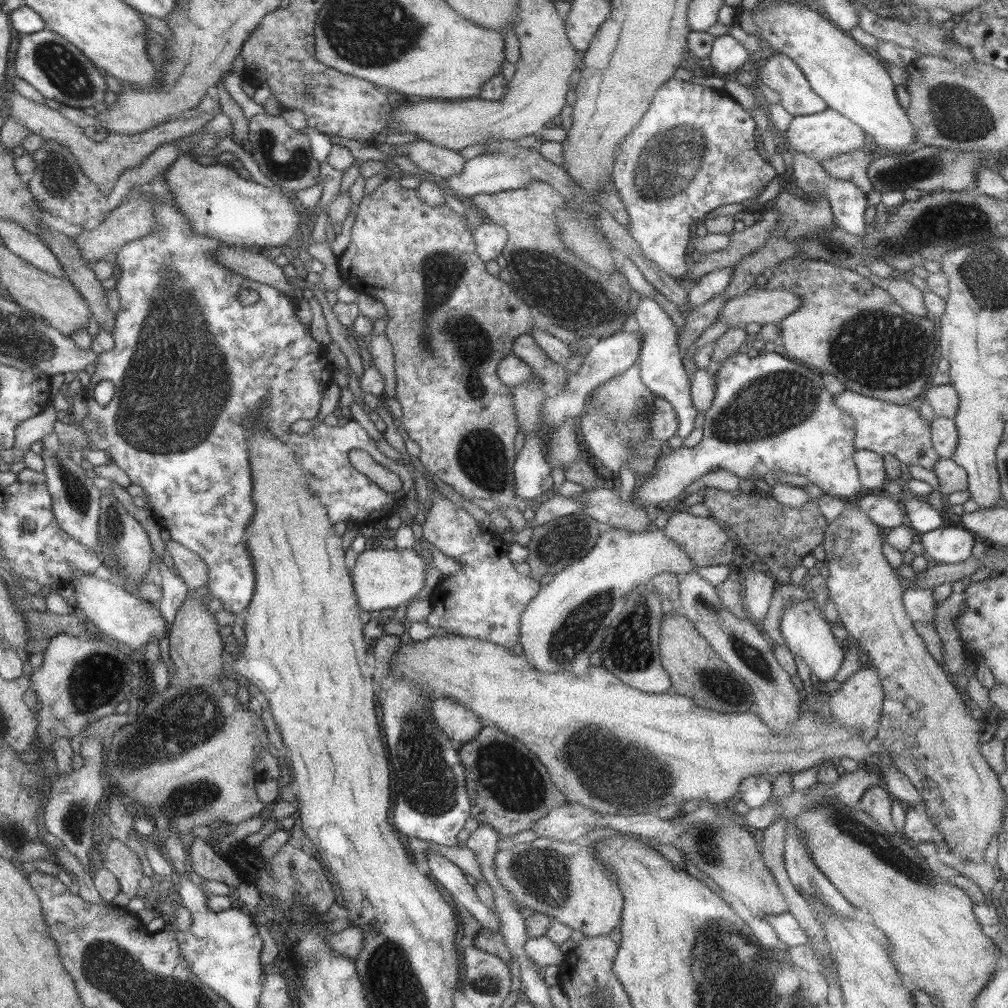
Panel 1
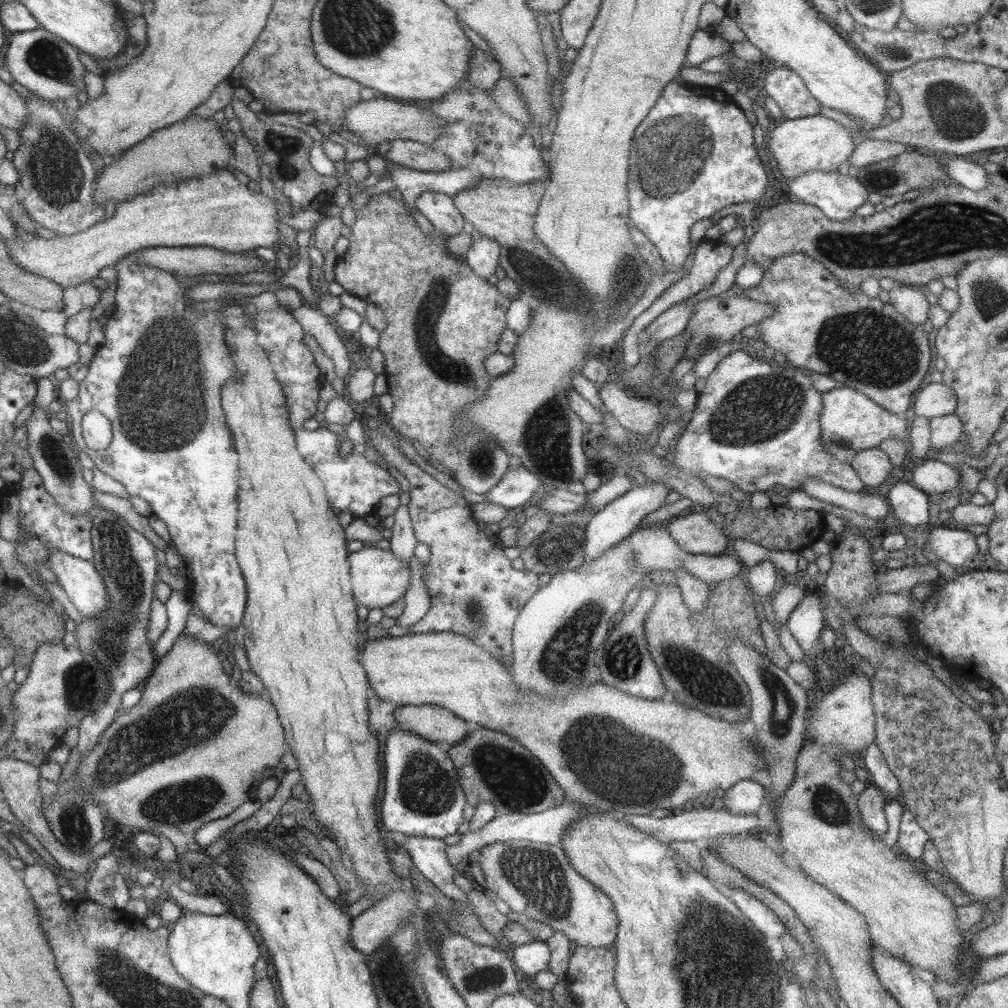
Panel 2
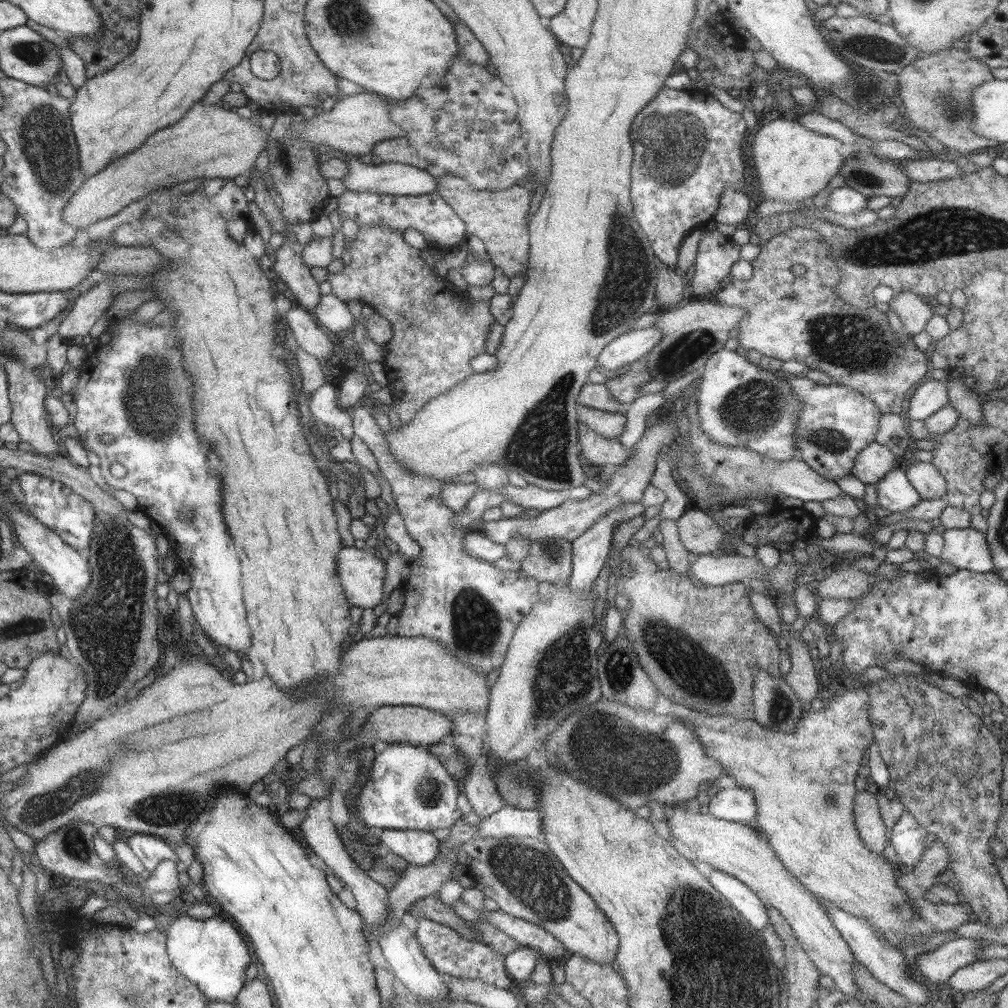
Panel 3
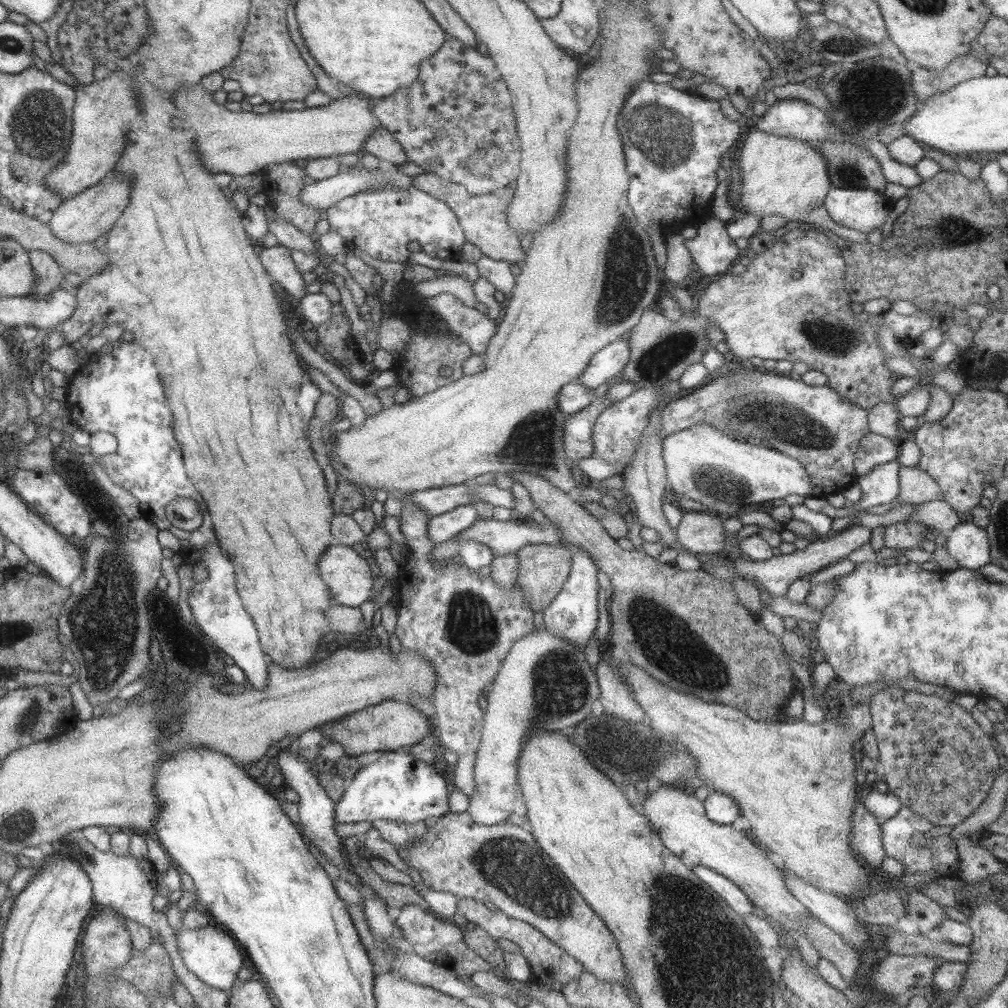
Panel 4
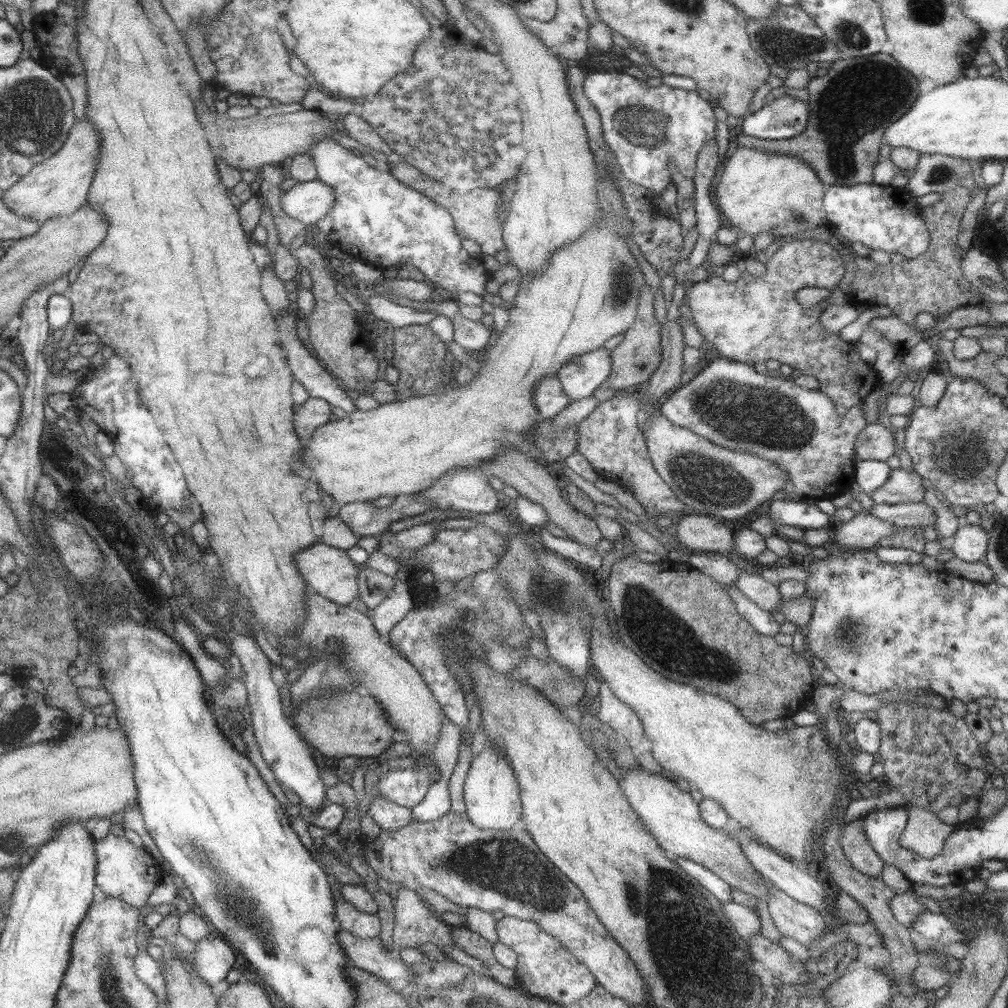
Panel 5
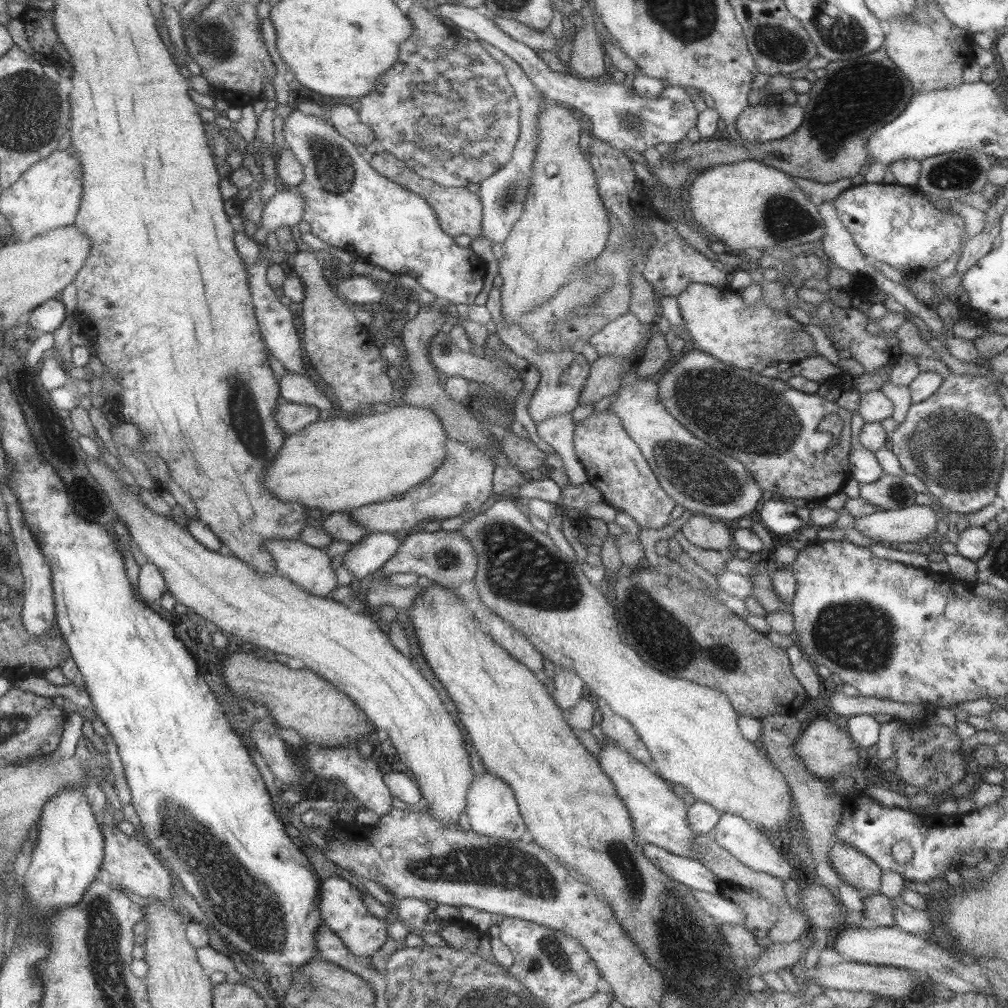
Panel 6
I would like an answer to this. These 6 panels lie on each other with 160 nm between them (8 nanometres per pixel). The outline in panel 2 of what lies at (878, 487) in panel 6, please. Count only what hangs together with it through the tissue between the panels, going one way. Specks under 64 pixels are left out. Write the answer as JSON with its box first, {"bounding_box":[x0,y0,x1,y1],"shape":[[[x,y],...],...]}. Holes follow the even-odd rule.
{"bounding_box":[912,458,960,494],"shape":[[[919,458],[912,466],[913,486],[929,494],[952,491],[960,480],[960,473],[953,466],[928,458]]]}

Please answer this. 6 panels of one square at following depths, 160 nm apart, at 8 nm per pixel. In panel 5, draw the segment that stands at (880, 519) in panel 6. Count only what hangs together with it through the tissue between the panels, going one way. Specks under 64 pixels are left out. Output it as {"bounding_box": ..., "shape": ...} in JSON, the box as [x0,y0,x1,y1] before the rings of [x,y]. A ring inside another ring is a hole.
{"bounding_box":[829,512,902,549],"shape":[[[858,512],[849,520],[843,524],[833,526],[830,533],[833,535],[833,540],[829,543],[833,546],[841,549],[874,549],[876,543],[884,537],[891,536],[893,533],[902,530],[899,526],[895,524],[885,523],[879,518],[868,514],[867,512]]]}

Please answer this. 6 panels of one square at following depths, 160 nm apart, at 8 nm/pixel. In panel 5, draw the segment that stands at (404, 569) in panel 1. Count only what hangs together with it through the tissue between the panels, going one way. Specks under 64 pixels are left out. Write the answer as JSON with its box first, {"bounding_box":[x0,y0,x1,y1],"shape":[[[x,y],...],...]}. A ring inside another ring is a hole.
{"bounding_box":[293,542,359,605],"shape":[[[317,542],[296,553],[293,565],[295,565],[299,577],[311,590],[337,604],[358,605],[357,574],[359,574],[359,570],[356,568],[357,565],[348,559],[345,550],[327,547],[327,545]]]}

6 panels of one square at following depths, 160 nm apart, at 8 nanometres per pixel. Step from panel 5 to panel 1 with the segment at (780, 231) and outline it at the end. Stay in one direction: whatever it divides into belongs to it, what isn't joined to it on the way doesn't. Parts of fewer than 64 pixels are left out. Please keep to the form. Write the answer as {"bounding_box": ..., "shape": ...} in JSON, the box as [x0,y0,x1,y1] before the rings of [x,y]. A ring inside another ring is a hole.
{"bounding_box":[782,108,865,163],"shape":[[[827,108],[805,116],[792,116],[788,127],[782,132],[789,153],[801,153],[817,163],[835,159],[844,153],[851,153],[865,146],[864,132],[853,121]]]}

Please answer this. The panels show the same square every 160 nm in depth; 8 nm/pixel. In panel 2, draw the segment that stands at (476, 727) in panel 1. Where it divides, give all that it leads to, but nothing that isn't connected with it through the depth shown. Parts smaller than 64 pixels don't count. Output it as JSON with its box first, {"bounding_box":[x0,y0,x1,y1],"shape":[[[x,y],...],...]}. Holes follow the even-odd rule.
{"bounding_box":[392,704,465,745],"shape":[[[431,704],[396,706],[392,728],[408,730],[431,742],[453,745],[465,736],[465,720]]]}

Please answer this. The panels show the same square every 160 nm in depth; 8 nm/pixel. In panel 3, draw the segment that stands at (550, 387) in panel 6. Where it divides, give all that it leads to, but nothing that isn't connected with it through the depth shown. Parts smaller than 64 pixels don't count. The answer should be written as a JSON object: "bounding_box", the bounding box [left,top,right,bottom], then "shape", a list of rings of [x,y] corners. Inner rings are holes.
{"bounding_box":[596,326,660,370],"shape":[[[654,326],[624,332],[599,351],[596,364],[604,370],[617,370],[625,364],[633,366],[653,348],[659,337],[660,332]]]}

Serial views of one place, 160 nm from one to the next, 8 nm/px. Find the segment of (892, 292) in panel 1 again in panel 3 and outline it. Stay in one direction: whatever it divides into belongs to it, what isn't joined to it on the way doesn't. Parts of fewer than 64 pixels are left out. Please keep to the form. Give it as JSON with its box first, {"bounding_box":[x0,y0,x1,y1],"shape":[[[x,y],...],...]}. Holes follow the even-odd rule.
{"bounding_box":[887,292,933,335],"shape":[[[912,292],[895,293],[894,297],[887,304],[895,314],[897,314],[902,326],[909,335],[919,334],[924,329],[925,323],[931,318],[933,302]]]}

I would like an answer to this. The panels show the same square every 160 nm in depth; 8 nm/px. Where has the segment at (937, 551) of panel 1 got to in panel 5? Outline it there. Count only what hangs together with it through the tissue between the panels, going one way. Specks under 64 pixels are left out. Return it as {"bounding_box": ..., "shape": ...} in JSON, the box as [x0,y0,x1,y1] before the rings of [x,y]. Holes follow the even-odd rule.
{"bounding_box":[952,525,988,562],"shape":[[[979,525],[959,526],[952,536],[952,552],[965,562],[985,562],[988,533]]]}

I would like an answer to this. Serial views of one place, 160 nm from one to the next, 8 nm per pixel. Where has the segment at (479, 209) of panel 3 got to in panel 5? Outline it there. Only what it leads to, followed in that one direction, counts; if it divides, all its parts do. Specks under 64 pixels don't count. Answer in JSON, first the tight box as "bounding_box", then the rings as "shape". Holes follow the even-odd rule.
{"bounding_box":[387,162,504,260],"shape":[[[389,162],[388,164],[387,171],[393,178],[396,178],[401,184],[420,192],[423,196],[429,197],[435,204],[441,205],[450,214],[456,235],[462,239],[474,240],[479,245],[483,259],[489,260],[496,256],[498,250],[504,249],[501,230],[503,220],[498,218],[500,191],[497,191],[497,188],[473,188],[469,192],[459,193],[425,176],[421,171],[405,162],[397,162],[397,164]]]}

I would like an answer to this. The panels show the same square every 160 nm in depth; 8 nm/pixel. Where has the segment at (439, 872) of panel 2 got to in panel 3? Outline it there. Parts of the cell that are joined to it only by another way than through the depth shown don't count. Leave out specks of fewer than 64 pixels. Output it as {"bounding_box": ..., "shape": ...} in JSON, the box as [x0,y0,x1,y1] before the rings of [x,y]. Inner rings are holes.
{"bounding_box":[379,829,438,865],"shape":[[[382,829],[379,837],[385,851],[391,851],[411,865],[429,864],[438,855],[435,836],[425,830]]]}

